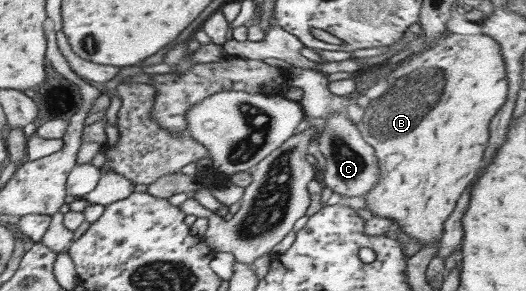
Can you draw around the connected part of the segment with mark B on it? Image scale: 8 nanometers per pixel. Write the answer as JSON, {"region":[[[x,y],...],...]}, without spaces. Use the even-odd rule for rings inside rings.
{"region":[[[447,33],[445,39],[441,39],[432,49],[416,50],[415,55],[404,63],[400,62],[396,70],[389,75],[385,75],[384,80],[378,81],[372,87],[369,87],[365,95],[371,99],[365,108],[365,115],[362,121],[357,124],[359,133],[365,142],[373,146],[375,155],[378,157],[378,168],[380,171],[377,185],[371,188],[365,195],[367,207],[371,210],[374,217],[386,217],[395,225],[399,225],[402,233],[406,235],[405,239],[417,239],[421,245],[425,246],[432,241],[438,241],[442,238],[444,223],[453,213],[457,199],[465,191],[465,188],[475,179],[482,167],[483,153],[489,143],[489,123],[491,118],[499,111],[499,108],[505,103],[508,92],[508,81],[506,80],[506,65],[501,55],[501,48],[493,38],[484,33],[475,35],[462,35],[456,33]]]}

